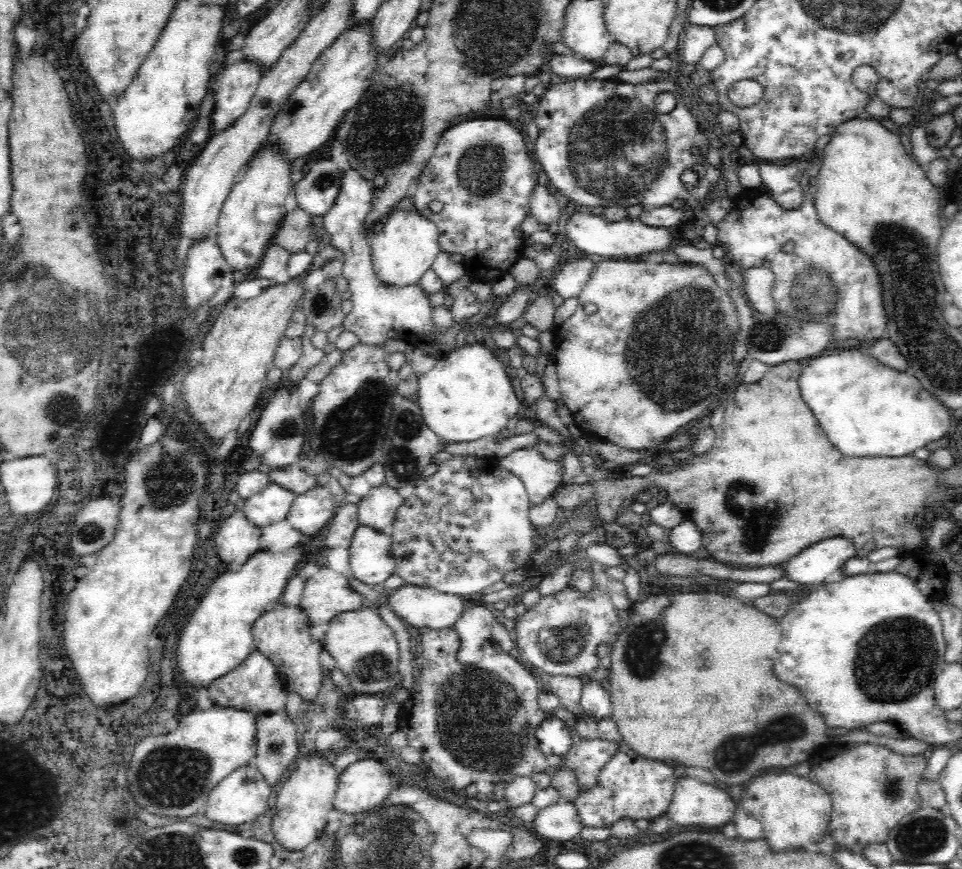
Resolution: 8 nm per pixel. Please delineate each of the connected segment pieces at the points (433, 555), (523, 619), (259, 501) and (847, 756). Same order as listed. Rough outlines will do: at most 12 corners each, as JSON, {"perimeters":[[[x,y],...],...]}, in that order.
{"perimeters":[[[455,455],[396,512],[395,573],[481,593],[532,557],[522,481]],[[597,584],[514,618],[517,657],[546,677],[598,672],[626,616]],[[269,484],[243,514],[262,529],[287,519],[296,498]],[[881,744],[830,750],[809,780],[831,842],[886,844],[924,804],[927,762]]]}

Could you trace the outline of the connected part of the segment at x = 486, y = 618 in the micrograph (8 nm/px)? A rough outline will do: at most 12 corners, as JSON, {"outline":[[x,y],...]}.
{"outline":[[472,606],[453,627],[460,637],[458,663],[482,658],[492,640],[492,612]]}

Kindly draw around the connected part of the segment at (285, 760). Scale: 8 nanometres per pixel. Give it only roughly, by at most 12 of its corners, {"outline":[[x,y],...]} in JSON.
{"outline":[[286,711],[254,716],[256,768],[271,788],[299,756]]}

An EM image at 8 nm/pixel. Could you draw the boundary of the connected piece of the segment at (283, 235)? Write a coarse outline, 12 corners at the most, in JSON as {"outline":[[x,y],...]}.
{"outline":[[297,207],[283,216],[272,242],[306,250],[315,230]]}

